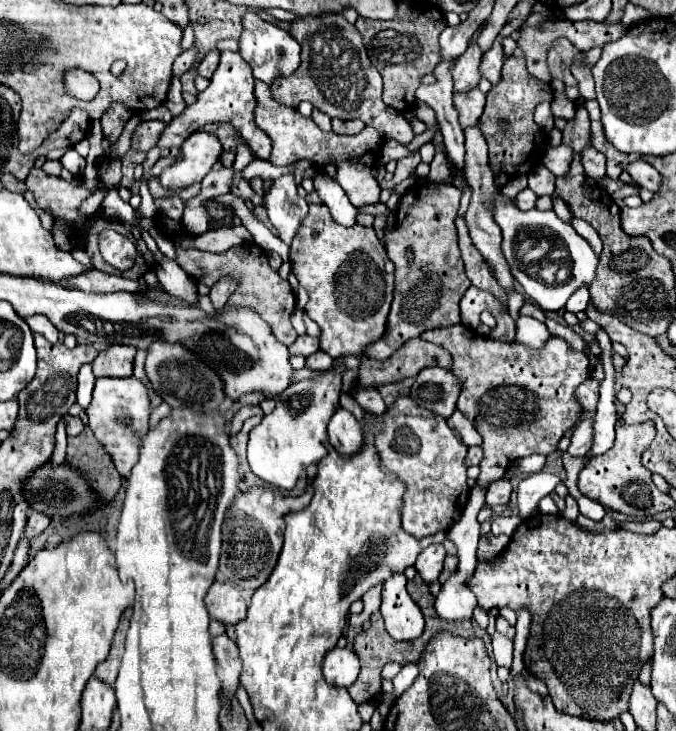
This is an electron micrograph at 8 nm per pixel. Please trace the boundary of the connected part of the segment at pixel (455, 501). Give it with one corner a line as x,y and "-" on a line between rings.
399,397
393,407
385,411
385,425
381,427
381,433
377,433
377,451
381,455
383,469
391,469
407,483
405,493
405,505
401,511
401,525
407,533
415,535
417,539
435,535
439,531
449,531
463,513
463,507
469,499
469,485
467,485
467,445
449,429
447,421
443,417
437,417
429,413
427,409
421,409
415,405
409,397

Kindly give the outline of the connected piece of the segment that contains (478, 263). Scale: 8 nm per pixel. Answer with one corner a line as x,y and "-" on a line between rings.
457,217
455,225
457,225
457,231
459,231
459,249
461,249
461,255
463,255
463,261
465,261
465,271
467,271
467,277
471,279
471,285
475,285
475,287
479,287
483,291
489,291
503,305
507,305
507,295
501,293
501,287
493,279
485,257
481,257
479,249
473,245
473,241
469,237
465,217

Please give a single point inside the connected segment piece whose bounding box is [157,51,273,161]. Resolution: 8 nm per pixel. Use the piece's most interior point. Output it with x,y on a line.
230,98

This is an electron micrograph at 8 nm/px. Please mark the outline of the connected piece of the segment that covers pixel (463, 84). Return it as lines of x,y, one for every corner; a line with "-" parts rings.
477,39
469,41
467,51
455,61
453,67
453,83
455,83
455,91
469,91
475,89
481,81
481,71
479,71
479,63
483,59
483,51
477,45

